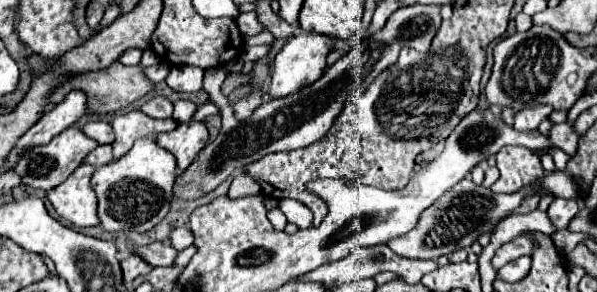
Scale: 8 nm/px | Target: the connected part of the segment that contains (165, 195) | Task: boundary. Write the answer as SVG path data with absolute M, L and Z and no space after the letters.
M139 139L133 149L115 163L103 165L91 177L91 187L99 199L99 219L107 231L151 231L169 213L173 201L177 161L153 139Z

